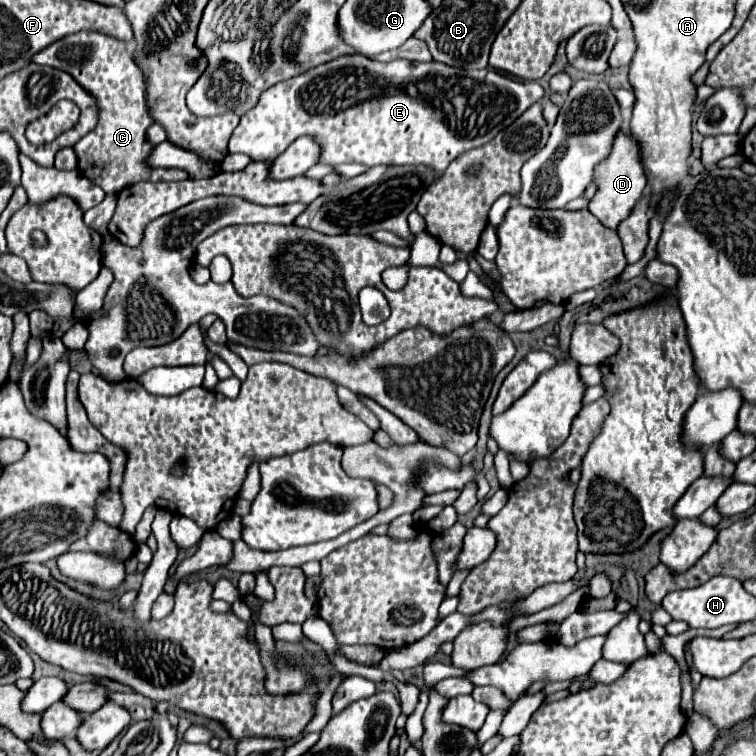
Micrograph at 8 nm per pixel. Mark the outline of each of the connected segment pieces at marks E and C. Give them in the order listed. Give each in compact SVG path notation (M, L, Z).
M343 56L265 90L259 104L241 116L229 152L275 160L293 140L309 134L323 146L325 164L427 164L441 178L461 152L487 144L545 96L541 84L511 80L489 68L471 70L471 88L465 88L463 80L465 70L439 62L381 64Z
M81 30L69 34L53 44L49 44L41 54L33 56L35 64L45 64L59 68L75 78L87 94L97 102L99 120L97 126L83 136L75 146L79 172L89 178L93 184L101 186L107 194L117 194L127 186L133 186L139 180L187 180L189 174L177 168L151 168L147 158L153 150L153 144L147 142L147 128L153 124L145 98L145 76L133 60L133 52L127 42L111 38L101 32Z

